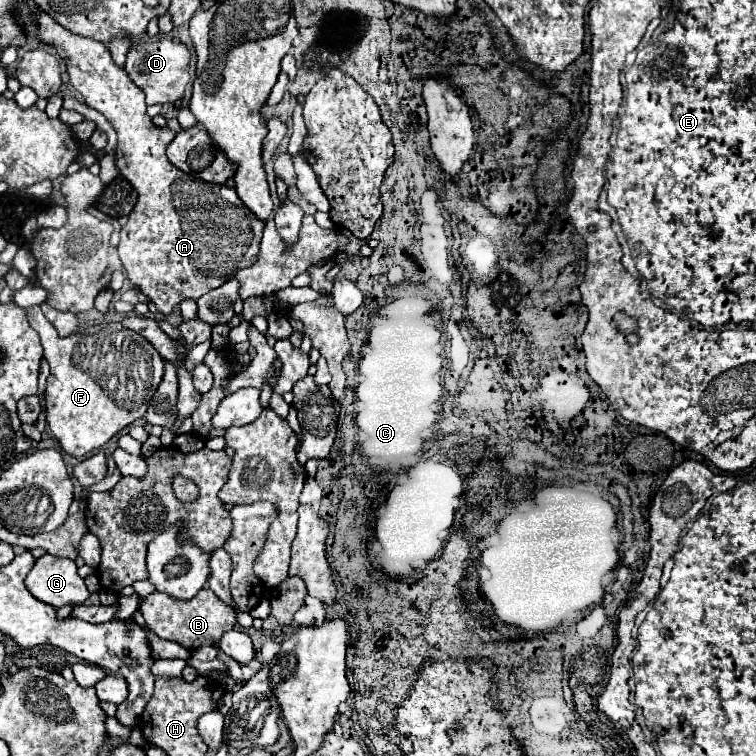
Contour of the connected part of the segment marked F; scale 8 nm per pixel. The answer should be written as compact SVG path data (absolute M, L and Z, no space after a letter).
M39 306L27 308L27 318L39 332L45 360L51 366L47 378L47 424L67 454L85 458L119 430L145 416L149 398L153 398L163 378L165 360L141 334L113 322L61 338L53 324L43 320Z

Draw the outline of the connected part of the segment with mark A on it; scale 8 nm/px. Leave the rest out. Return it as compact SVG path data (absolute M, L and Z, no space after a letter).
M37 12L35 24L39 28L39 40L43 44L55 46L57 54L65 60L67 74L71 84L77 92L83 94L85 104L93 110L101 112L115 128L117 132L117 148L115 148L115 164L119 172L131 182L131 186L137 190L139 198L135 208L129 214L129 222L121 228L121 240L119 240L119 258L123 262L125 274L131 280L133 286L137 286L163 314L171 314L177 304L183 300L199 300L203 294L207 294L213 288L219 288L229 278L237 274L237 270L243 270L257 260L263 222L255 218L245 204L239 200L237 192L229 186L221 184L207 184L199 178L193 178L191 174L181 172L175 168L167 156L165 150L175 138L175 132L171 128L159 128L151 122L147 116L145 96L141 90L131 82L131 78L125 74L123 68L119 68L107 46L101 42L95 42L91 38L83 38L77 34L71 34L67 28L57 24L49 14Z

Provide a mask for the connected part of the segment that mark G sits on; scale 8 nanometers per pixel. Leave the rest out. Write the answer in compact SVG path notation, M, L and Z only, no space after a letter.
M45 554L35 562L25 584L37 600L53 606L55 610L67 604L79 606L91 596L85 580L77 574L75 562L51 554Z

